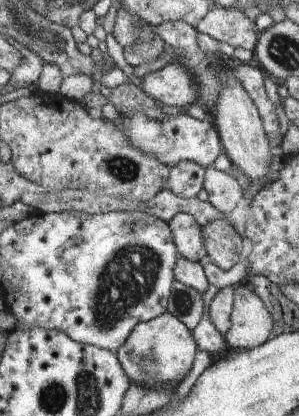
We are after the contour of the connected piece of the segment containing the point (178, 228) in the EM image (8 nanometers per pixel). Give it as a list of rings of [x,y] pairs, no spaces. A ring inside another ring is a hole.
[[[179,213],[171,219],[169,227],[174,237],[176,249],[184,254],[184,258],[199,262],[204,255],[207,255],[203,229],[192,215]]]

